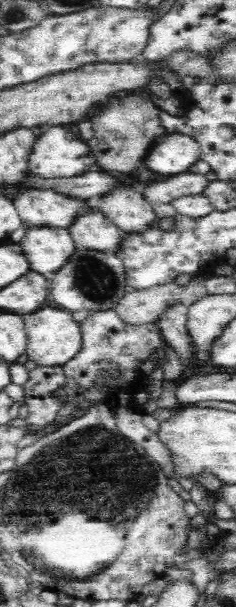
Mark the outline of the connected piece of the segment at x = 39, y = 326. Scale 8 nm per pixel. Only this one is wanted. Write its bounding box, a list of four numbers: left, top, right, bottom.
[23,307,81,366]

